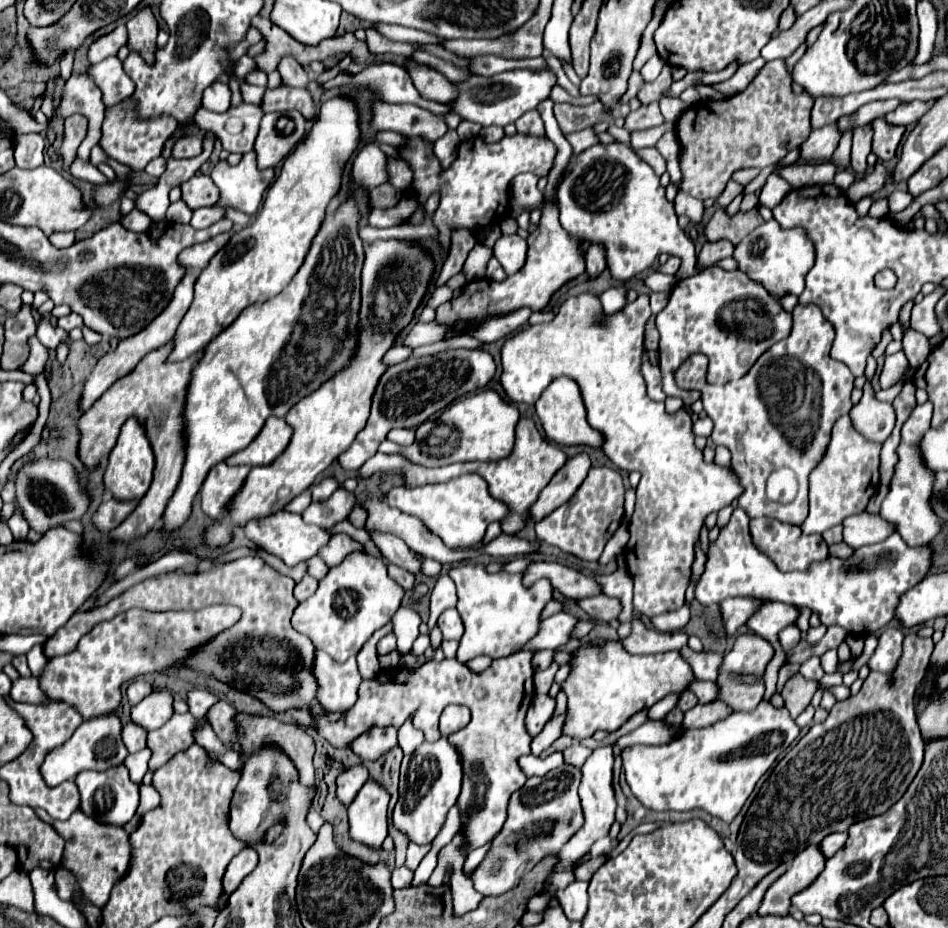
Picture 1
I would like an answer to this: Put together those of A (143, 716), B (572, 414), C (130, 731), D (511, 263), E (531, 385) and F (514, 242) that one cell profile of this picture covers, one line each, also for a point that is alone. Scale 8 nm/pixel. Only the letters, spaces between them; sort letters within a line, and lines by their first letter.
A
B
C
D F
E

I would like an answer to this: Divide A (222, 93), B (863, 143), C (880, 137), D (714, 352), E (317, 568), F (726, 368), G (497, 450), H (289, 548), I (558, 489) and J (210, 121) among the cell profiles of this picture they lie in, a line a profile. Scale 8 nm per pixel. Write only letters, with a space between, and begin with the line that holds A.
A
B
C
D F
E
G
H
I
J

